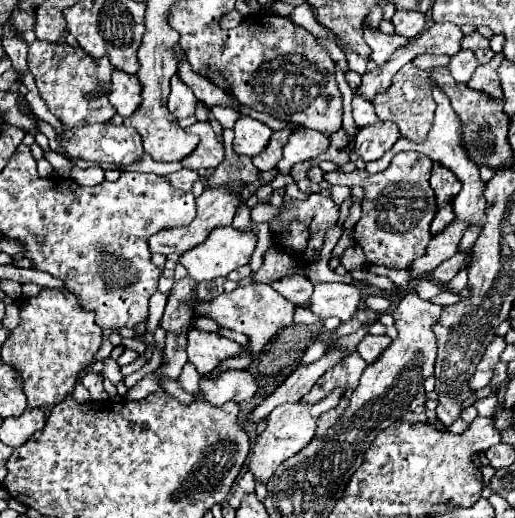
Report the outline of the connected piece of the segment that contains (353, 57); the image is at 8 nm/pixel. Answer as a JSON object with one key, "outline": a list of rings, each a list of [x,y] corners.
{"outline":[[[340,46],[340,48],[342,48],[342,50],[346,52],[346,56],[348,56],[348,66],[350,66],[350,70],[356,72],[356,74],[360,74],[360,76],[364,76],[364,72],[368,70],[368,68],[366,68],[366,60],[360,58],[358,54],[354,54],[352,50],[344,48],[344,46]]]}

